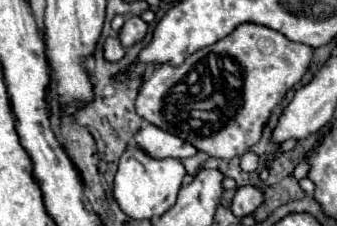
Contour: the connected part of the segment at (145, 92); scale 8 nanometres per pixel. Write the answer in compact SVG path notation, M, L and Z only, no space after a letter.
M241 23L233 29L231 35L211 47L203 47L197 53L189 55L179 67L173 67L169 63L155 67L147 81L143 81L137 95L137 113L163 131L169 131L187 143L193 143L209 157L243 155L251 145L259 143L271 111L287 97L293 85L301 81L311 64L312 56L313 49L309 45L289 41L275 29L257 23Z

